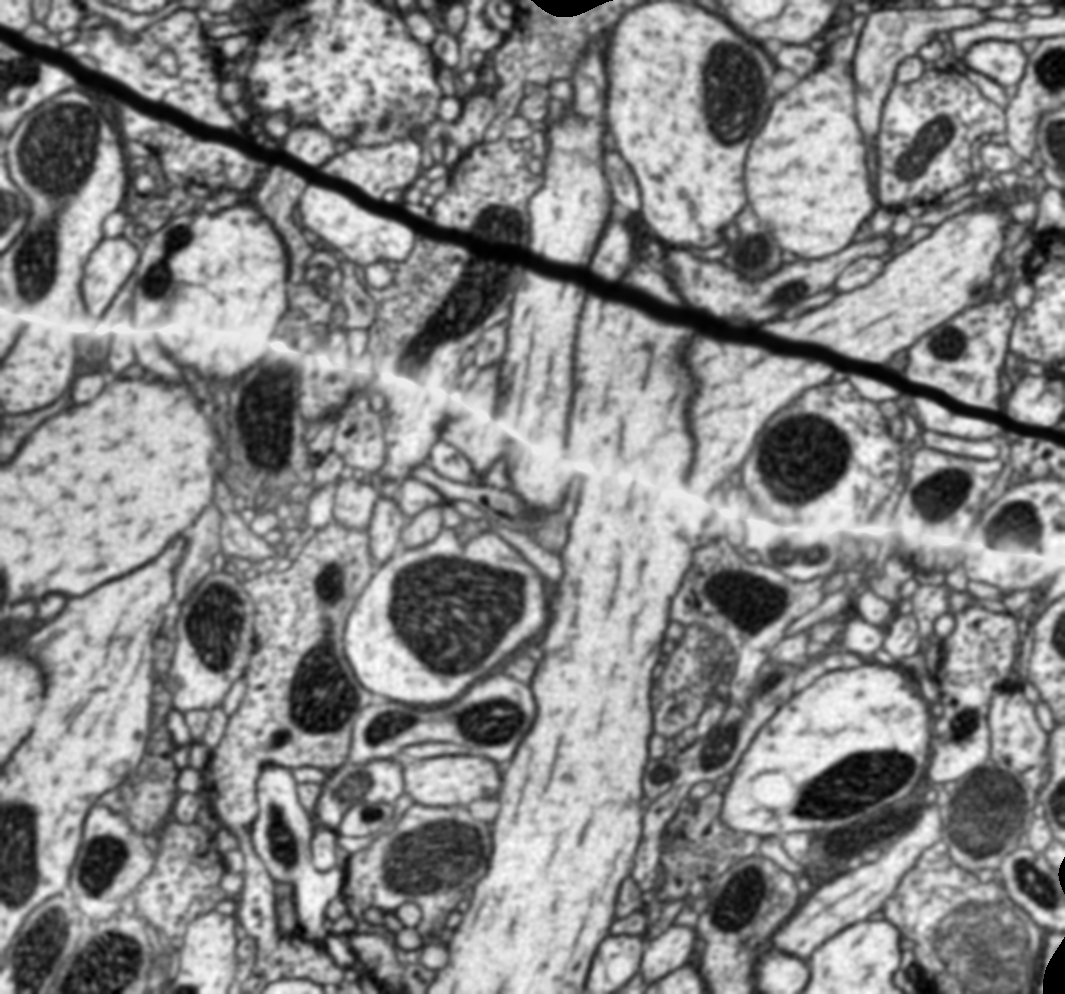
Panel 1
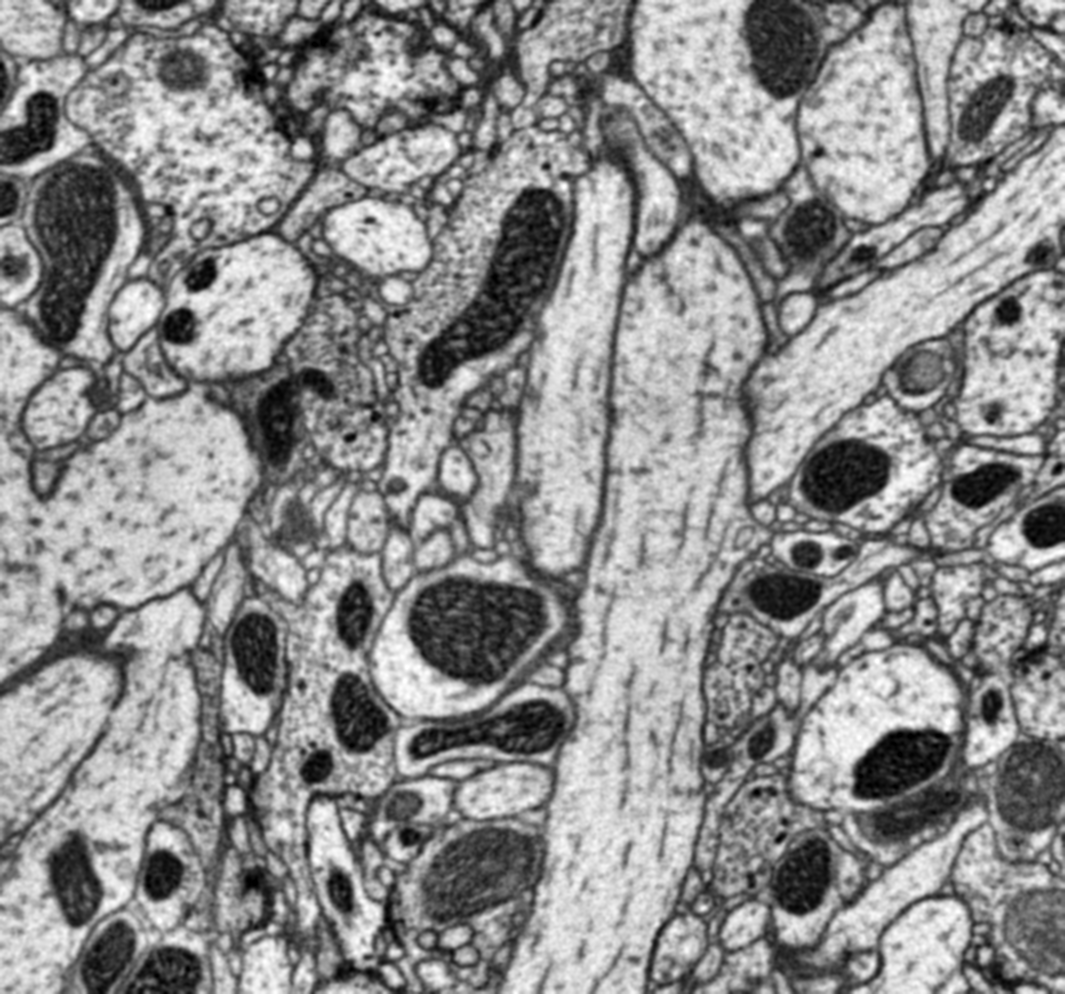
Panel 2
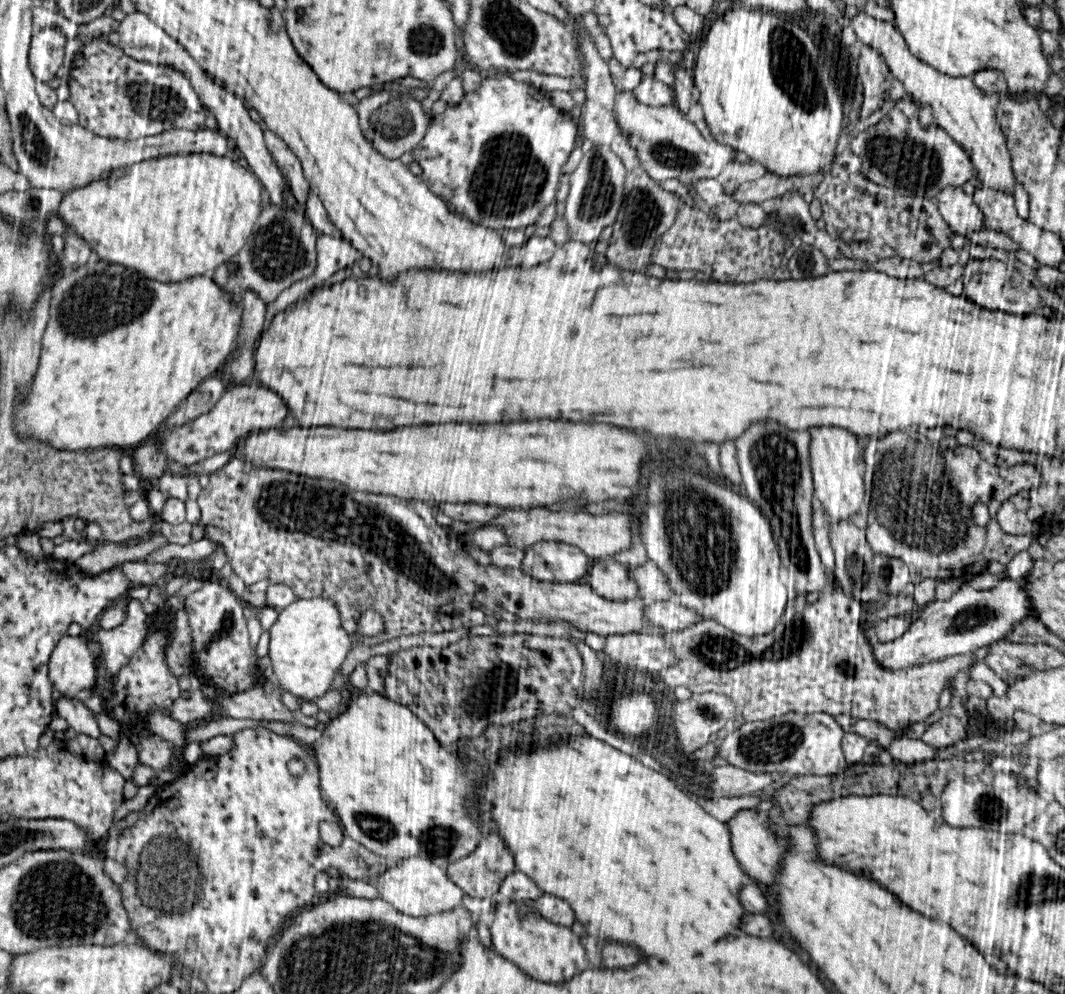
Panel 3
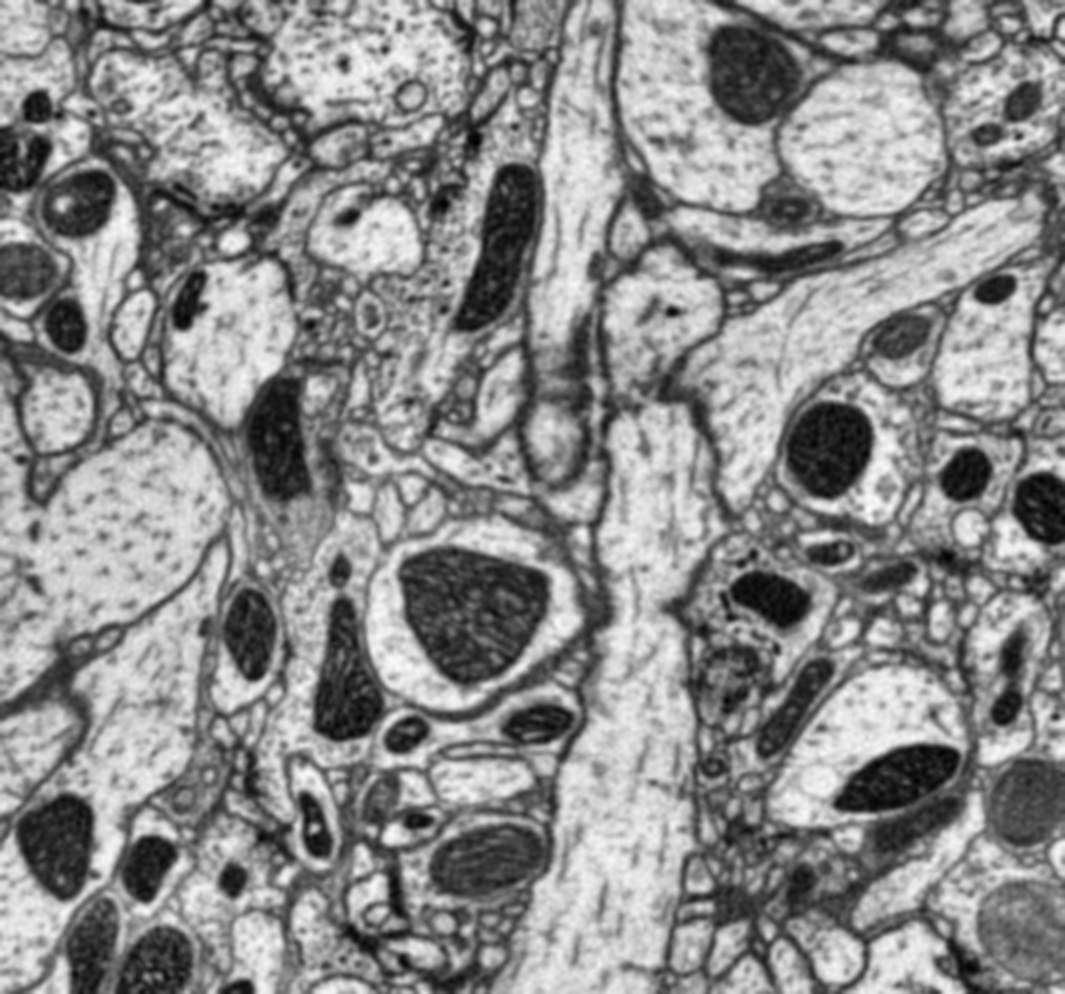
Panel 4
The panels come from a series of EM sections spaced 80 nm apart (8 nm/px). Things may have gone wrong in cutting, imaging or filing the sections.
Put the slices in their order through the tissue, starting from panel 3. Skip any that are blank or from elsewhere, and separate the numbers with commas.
3, 2, 1, 4

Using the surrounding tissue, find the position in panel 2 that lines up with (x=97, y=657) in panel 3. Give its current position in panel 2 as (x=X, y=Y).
(x=405, y=28)

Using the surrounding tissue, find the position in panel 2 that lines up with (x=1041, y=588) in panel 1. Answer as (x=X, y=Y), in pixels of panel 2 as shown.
(x=1059, y=564)

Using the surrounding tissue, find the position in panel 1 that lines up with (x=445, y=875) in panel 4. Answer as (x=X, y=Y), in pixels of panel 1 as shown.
(x=399, y=872)

